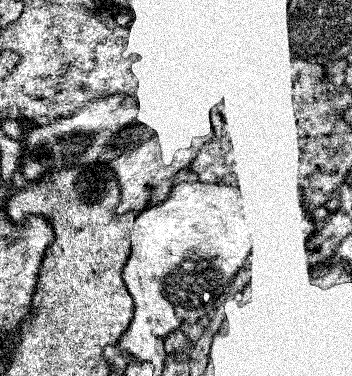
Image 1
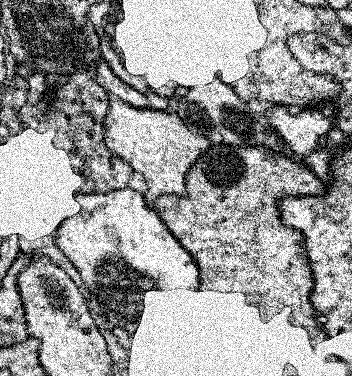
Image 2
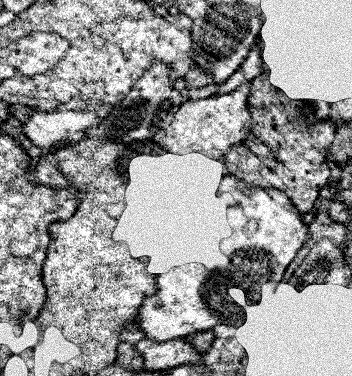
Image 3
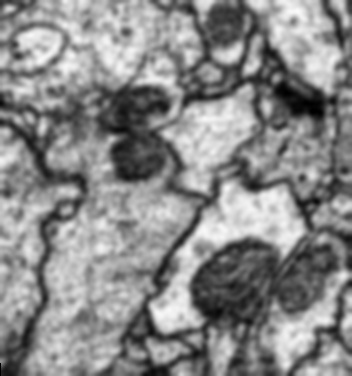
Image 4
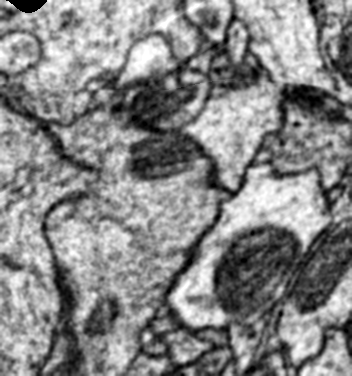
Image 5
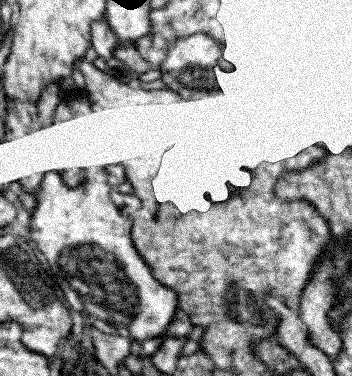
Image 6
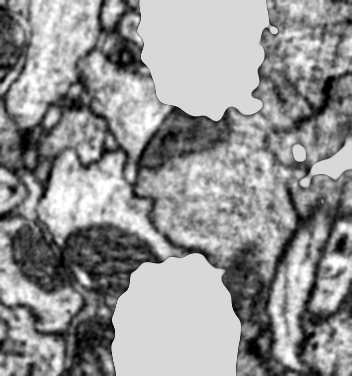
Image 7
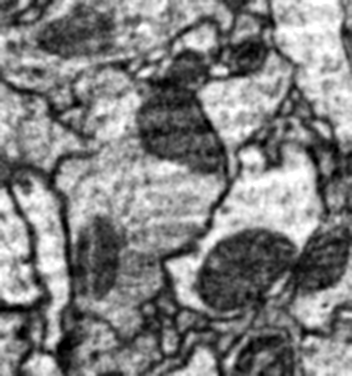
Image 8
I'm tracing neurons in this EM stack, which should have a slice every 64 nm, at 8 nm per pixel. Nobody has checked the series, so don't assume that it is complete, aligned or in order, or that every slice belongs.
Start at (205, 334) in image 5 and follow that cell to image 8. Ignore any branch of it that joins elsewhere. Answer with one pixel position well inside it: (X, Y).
(186, 319)

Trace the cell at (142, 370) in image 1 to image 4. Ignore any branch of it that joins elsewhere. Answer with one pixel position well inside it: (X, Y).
(163, 353)

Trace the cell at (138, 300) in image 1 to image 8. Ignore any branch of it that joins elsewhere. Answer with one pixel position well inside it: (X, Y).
(266, 219)

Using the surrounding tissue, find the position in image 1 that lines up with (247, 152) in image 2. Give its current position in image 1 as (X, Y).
(72, 166)

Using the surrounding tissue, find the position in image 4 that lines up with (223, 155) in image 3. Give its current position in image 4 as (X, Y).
(224, 163)

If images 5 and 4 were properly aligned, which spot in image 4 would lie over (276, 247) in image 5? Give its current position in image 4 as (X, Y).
(258, 253)

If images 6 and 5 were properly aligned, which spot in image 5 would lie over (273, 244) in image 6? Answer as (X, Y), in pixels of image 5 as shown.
(102, 221)

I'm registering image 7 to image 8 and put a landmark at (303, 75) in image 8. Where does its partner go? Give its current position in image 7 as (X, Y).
(69, 69)

